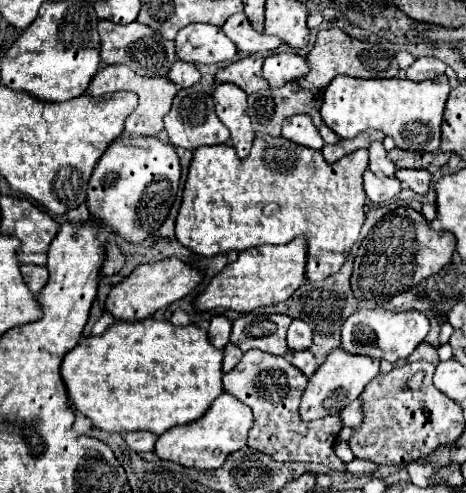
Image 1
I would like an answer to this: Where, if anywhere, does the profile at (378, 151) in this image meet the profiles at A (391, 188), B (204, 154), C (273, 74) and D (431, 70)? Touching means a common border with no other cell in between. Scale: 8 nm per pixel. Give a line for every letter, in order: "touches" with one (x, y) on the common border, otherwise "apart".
A: touches (380, 173)
B: touches (368, 158)
C: apart
D: apart

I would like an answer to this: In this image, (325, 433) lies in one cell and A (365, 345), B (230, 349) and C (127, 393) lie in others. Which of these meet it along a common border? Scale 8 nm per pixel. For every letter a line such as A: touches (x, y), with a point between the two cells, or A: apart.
A: apart
B: touches (235, 366)
C: touches (222, 382)

